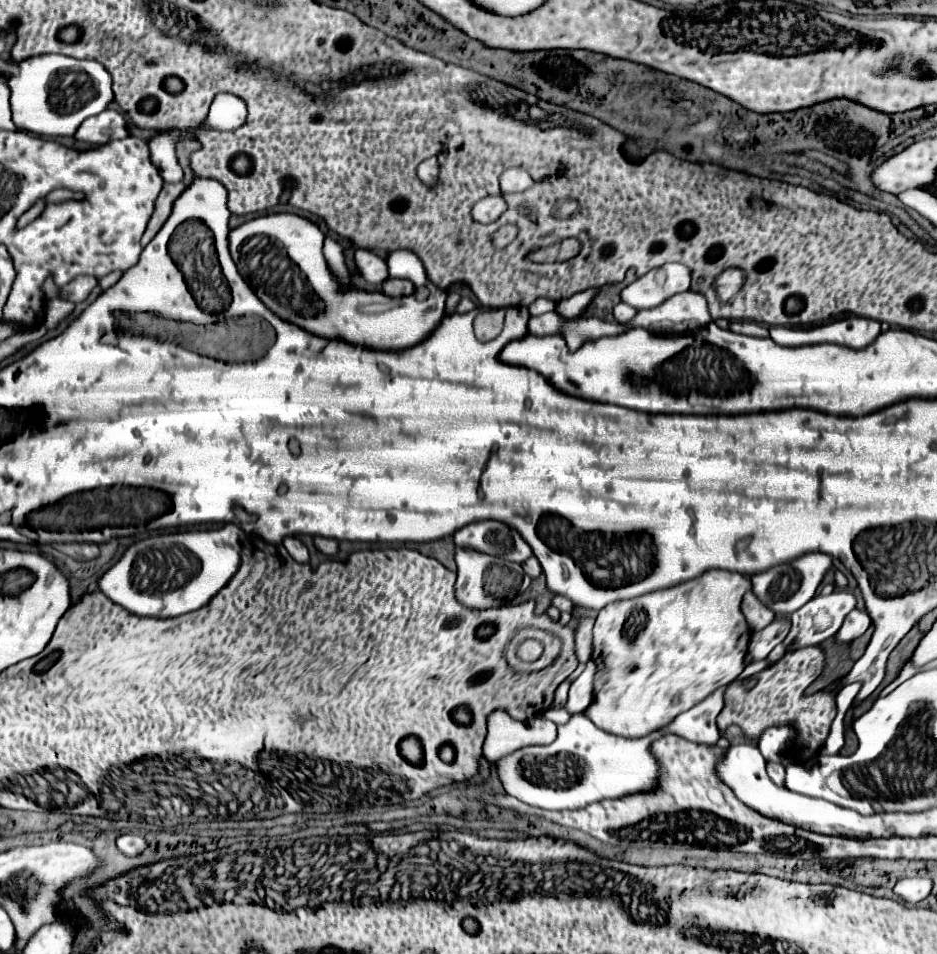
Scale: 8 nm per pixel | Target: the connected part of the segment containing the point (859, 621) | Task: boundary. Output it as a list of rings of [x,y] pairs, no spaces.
[[[853,609],[847,617],[845,617],[845,623],[841,627],[841,631],[837,631],[837,639],[841,643],[849,643],[857,637],[861,637],[867,629],[871,627],[871,617],[867,611],[861,611],[861,609]]]

